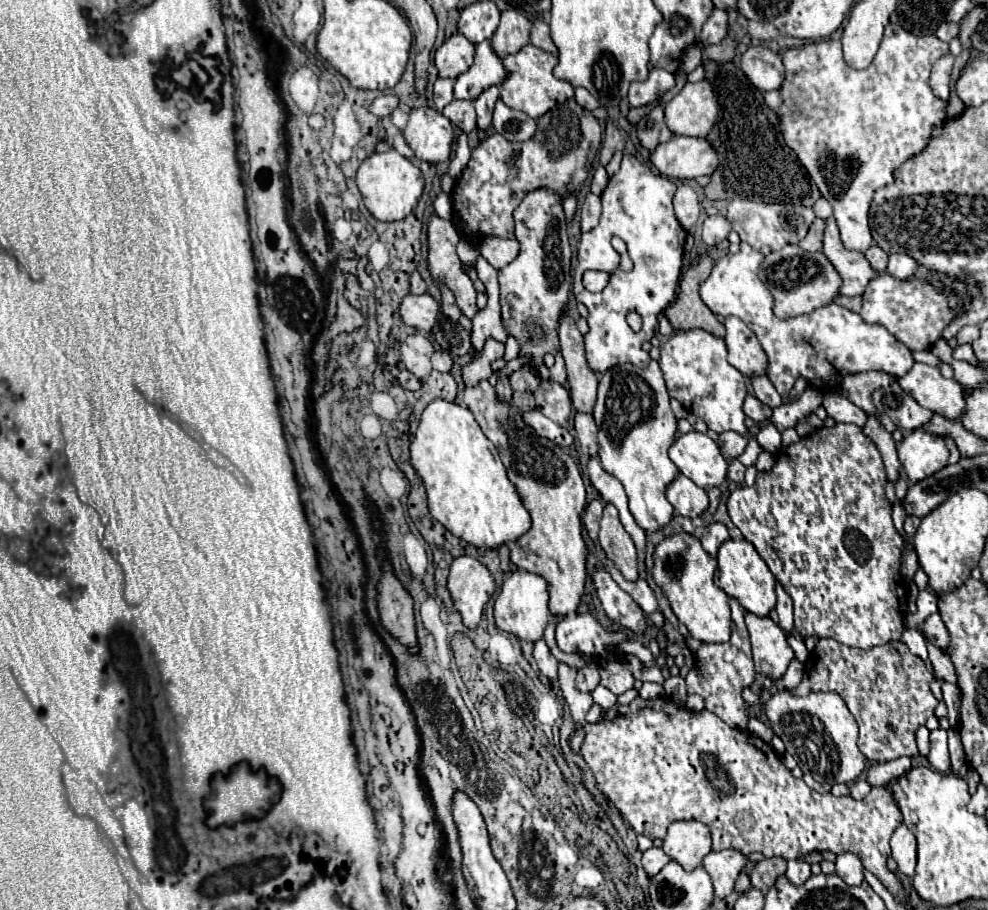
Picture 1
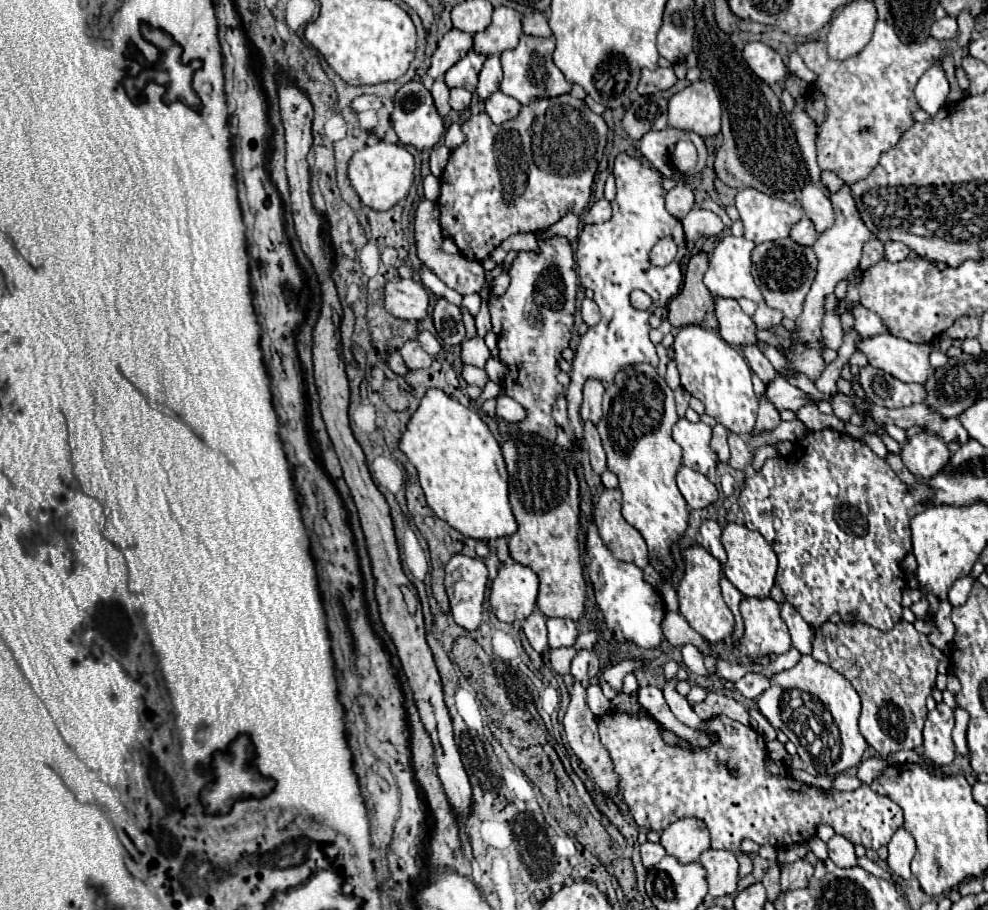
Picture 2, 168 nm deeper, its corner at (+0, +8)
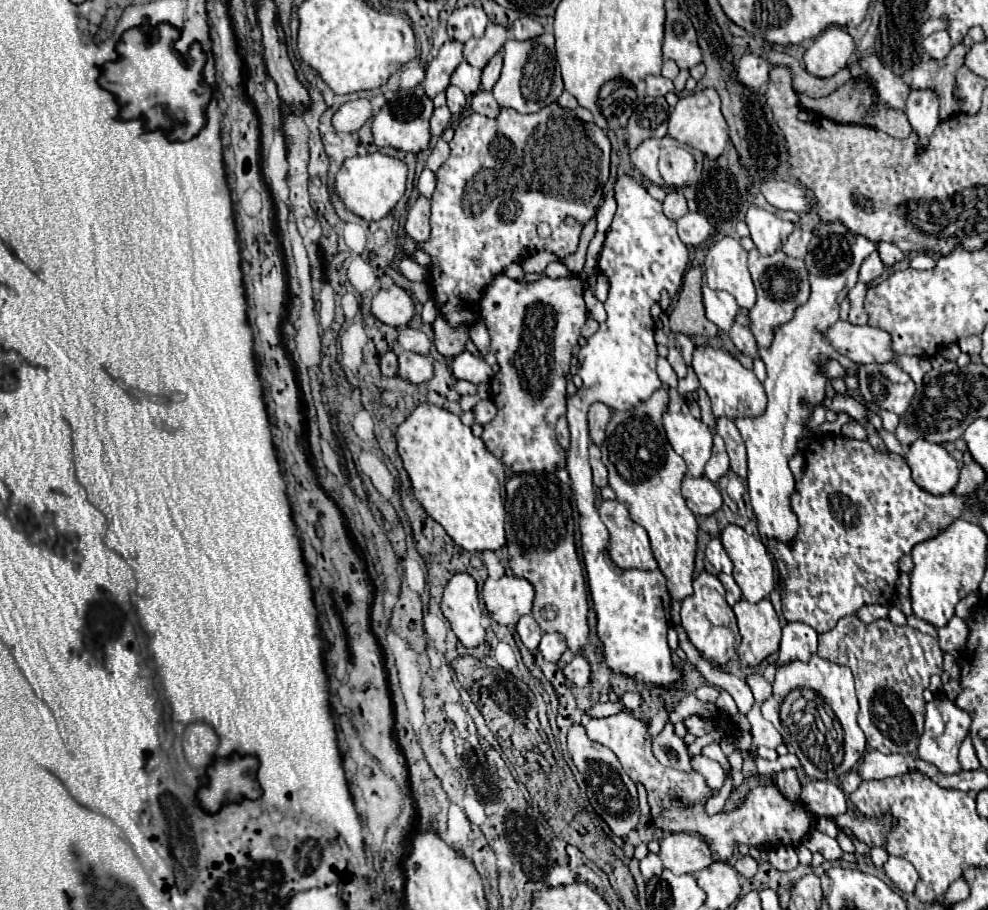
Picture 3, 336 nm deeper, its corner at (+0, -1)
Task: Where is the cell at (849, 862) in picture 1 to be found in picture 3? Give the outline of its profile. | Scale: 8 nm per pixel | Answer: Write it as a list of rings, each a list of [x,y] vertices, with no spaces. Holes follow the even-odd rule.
[[[811,830],[803,840],[801,840],[803,846],[807,846],[811,852],[819,852],[823,854],[825,860],[839,860],[843,856],[843,850],[839,848],[837,840],[827,836],[827,834],[821,834],[819,830]]]

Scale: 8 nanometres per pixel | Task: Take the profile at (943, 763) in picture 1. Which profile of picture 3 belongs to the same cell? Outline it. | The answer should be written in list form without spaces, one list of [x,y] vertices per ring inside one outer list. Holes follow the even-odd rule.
[[[935,694],[935,698],[925,704],[925,730],[919,738],[919,750],[917,750],[919,758],[923,762],[937,766],[941,774],[961,772],[961,766],[957,762],[957,752],[959,752],[963,738],[969,734],[969,726],[971,726],[971,716],[967,710],[959,708],[945,694]]]

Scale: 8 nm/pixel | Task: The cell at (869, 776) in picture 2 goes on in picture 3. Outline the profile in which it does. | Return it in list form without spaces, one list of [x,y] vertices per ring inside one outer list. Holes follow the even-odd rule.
[[[851,770],[851,772],[847,772],[845,776],[843,776],[843,784],[841,784],[841,788],[843,788],[843,792],[845,794],[851,794],[853,790],[857,790],[857,786],[861,784],[861,778],[859,778],[859,774],[855,772],[855,770]]]

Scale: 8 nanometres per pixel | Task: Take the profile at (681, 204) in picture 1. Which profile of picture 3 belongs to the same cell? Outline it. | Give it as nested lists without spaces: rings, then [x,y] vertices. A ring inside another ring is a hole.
[[[681,190],[667,192],[667,196],[663,200],[663,212],[671,220],[677,220],[687,212],[687,202],[685,202],[685,196]]]

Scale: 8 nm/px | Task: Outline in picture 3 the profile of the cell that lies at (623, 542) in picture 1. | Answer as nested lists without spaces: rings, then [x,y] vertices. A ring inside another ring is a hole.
[[[617,500],[601,502],[599,516],[611,534],[609,556],[623,570],[655,570],[657,560],[653,556],[649,536],[645,528],[629,518],[627,508]]]

